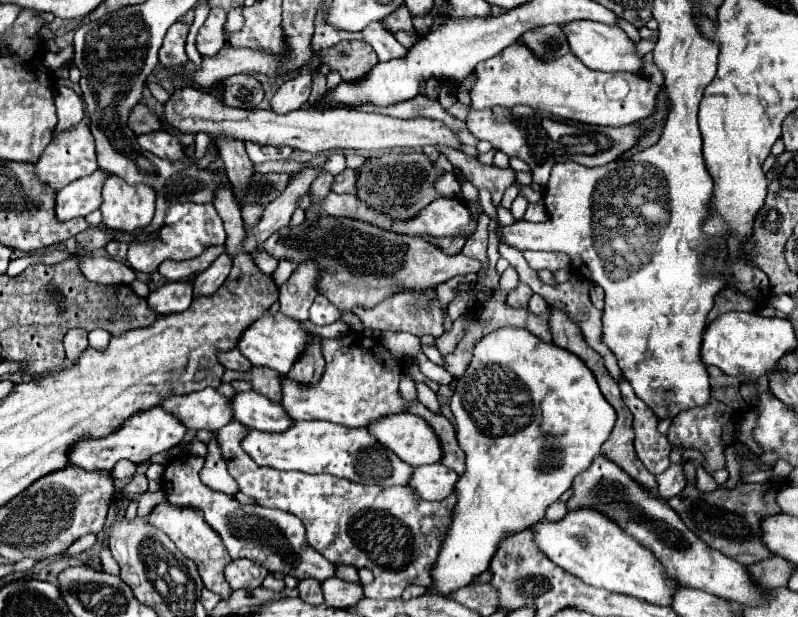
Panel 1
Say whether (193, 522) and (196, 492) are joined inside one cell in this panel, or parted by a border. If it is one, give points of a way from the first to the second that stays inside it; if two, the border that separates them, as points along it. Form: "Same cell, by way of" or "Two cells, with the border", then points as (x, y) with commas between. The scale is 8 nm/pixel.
Two cells, with the border (167, 502), (171, 503), (171, 505), (192, 507), (202, 511), (207, 525), (214, 529), (215, 533), (219, 534), (232, 560)

